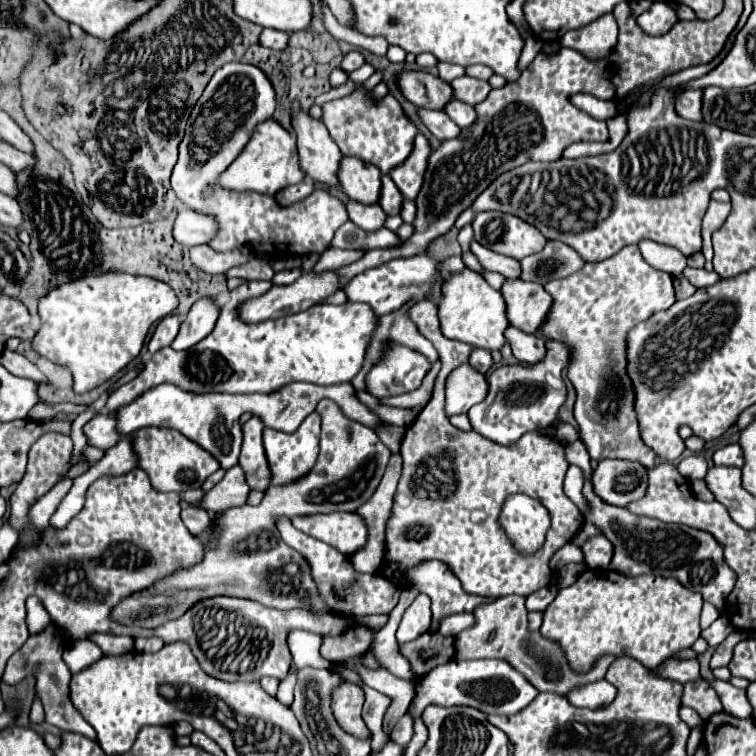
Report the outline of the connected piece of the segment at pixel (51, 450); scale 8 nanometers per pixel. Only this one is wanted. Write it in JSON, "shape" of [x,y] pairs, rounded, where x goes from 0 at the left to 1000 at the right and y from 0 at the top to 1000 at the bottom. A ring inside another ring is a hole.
{"shape":[[[62,575],[57,581],[52,581],[41,597],[38,597],[38,612],[36,612],[36,623],[33,631],[28,634],[28,639],[22,642],[22,647],[15,655],[15,684],[12,692],[22,700],[30,702],[36,694],[36,679],[41,673],[41,665],[49,663],[54,655],[60,655],[60,642],[73,642],[86,626],[91,622],[91,607],[94,607],[94,581],[89,575]]]}

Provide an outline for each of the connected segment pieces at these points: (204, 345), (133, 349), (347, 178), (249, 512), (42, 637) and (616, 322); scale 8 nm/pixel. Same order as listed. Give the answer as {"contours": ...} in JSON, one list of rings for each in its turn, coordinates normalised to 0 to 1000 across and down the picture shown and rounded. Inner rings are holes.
{"contours":[[[[329,372],[308,382],[303,401],[292,409],[287,430],[274,448],[247,464],[231,464],[226,459],[210,462],[176,504],[160,509],[144,525],[142,541],[157,541],[213,507],[229,507],[258,520],[361,520],[388,504],[417,509],[464,504],[480,483],[483,462],[499,430],[491,406],[483,401],[417,403],[385,419],[348,425],[345,430],[324,430],[311,417],[311,406],[353,382],[356,372]]],[[[142,358],[136,364],[99,369],[94,374],[86,374],[65,385],[52,398],[52,419],[57,430],[44,448],[44,462],[75,483],[91,485],[99,501],[99,520],[112,520],[144,504],[163,485],[168,485],[184,470],[197,433],[205,425],[224,417],[234,406],[234,401],[237,398],[231,393],[231,385],[221,374],[200,366],[181,366],[171,361]]],[[[454,208],[448,218],[448,247],[462,263],[485,271],[499,269],[504,253],[504,226],[478,210]]],[[[426,528],[417,544],[425,549],[425,575],[422,602],[417,620],[396,634],[393,639],[377,644],[356,644],[351,649],[345,668],[332,671],[308,671],[295,679],[290,692],[295,694],[290,726],[271,729],[271,739],[250,753],[237,753],[234,758],[213,766],[208,774],[189,779],[171,792],[160,795],[149,806],[149,819],[163,827],[181,827],[181,829],[210,829],[218,821],[239,816],[255,798],[271,790],[284,787],[308,787],[343,795],[361,806],[409,806],[414,811],[433,811],[459,821],[459,832],[443,843],[427,843],[425,858],[438,866],[443,861],[443,877],[459,877],[459,872],[472,874],[493,848],[496,835],[485,835],[478,824],[470,824],[464,813],[448,813],[427,798],[422,779],[411,763],[411,750],[406,739],[377,721],[372,716],[364,692],[370,684],[390,684],[390,681],[419,681],[419,679],[446,679],[446,676],[470,676],[480,668],[499,647],[512,610],[515,594],[504,586],[493,567],[464,557],[454,549],[448,536],[438,528]],[[433,620],[438,628],[433,631]],[[382,750],[382,766],[372,763],[372,753]],[[398,784],[398,792],[396,792]]],[[[66,823],[60,835],[41,840],[33,853],[12,872],[4,901],[12,906],[22,905],[25,901],[33,898],[36,893],[44,893],[49,899],[49,911],[46,921],[57,927],[60,935],[60,948],[62,956],[78,962],[81,967],[94,967],[94,970],[107,970],[123,980],[128,980],[126,964],[107,948],[107,943],[99,940],[99,935],[94,933],[91,925],[91,901],[94,901],[94,888],[86,880],[82,872],[83,865],[83,839],[82,836]]],[[[829,324],[800,345],[776,348],[761,364],[726,372],[721,385],[731,393],[731,406],[716,440],[755,459],[750,499],[763,517],[763,562],[779,604],[784,610],[843,610],[861,620],[866,599],[845,578],[845,560],[837,544],[840,522],[827,491],[827,456],[829,440],[843,427],[893,401],[890,366],[856,351],[843,324]]]]}

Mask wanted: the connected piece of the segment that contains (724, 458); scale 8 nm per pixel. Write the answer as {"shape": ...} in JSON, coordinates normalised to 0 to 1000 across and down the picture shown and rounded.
{"shape":[[[959,589],[946,597],[943,602],[946,615],[967,615],[967,618],[983,618],[983,597],[978,589]]]}

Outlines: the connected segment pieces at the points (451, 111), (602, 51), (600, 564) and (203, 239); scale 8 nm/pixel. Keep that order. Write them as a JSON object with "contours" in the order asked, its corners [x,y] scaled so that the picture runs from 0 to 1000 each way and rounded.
{"contours":[[[[597,131],[597,134],[591,136],[589,149],[591,149],[610,171],[623,168],[623,163],[628,163],[628,155],[631,155],[631,152],[628,152],[628,144],[626,144],[623,139],[607,134],[607,131]]],[[[803,17],[766,41],[747,44],[742,60],[771,70],[776,78],[800,78],[816,62],[817,46],[811,17]]],[[[787,708],[787,713],[776,713],[769,729],[779,753],[803,753],[811,737],[811,721],[798,708]]],[[[237,279],[231,298],[229,298],[229,316],[242,321],[245,327],[269,324],[287,308],[287,292],[274,284],[263,284],[258,279]]]]}

